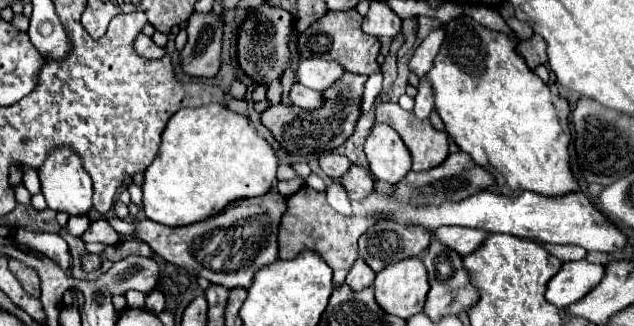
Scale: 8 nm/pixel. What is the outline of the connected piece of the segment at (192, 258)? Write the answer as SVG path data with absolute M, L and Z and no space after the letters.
M270 189L262 197L250 197L236 203L230 203L222 213L216 217L186 225L186 227L166 227L144 219L136 223L134 237L142 239L152 247L156 255L164 261L184 267L190 275L204 277L210 283L224 285L228 289L252 285L254 273L270 265L278 259L278 223L286 211L286 199L276 191Z

